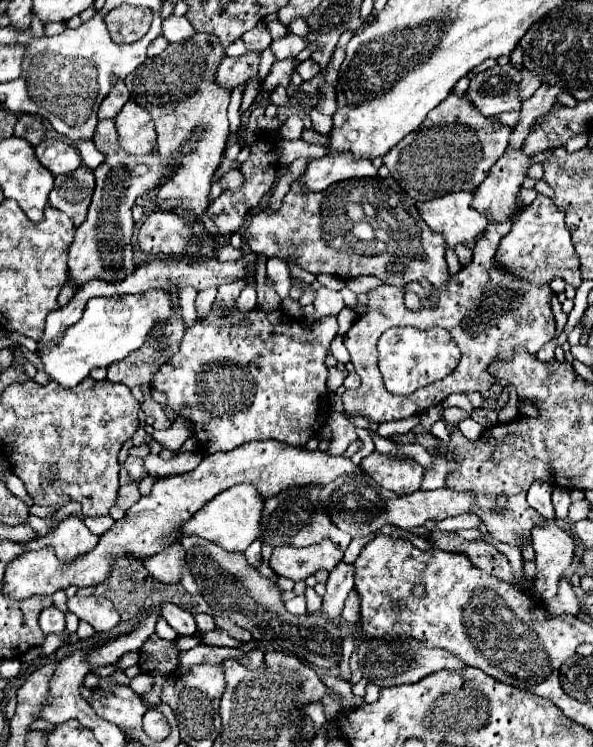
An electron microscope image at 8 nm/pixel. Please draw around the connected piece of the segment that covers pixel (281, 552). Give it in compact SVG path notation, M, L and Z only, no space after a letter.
M322 540L308 548L280 546L272 552L272 570L278 576L290 578L294 582L306 580L318 570L332 570L338 562L342 562L344 550L332 544L332 540Z

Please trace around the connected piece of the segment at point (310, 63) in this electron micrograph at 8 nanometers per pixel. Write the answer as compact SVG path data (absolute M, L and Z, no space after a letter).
M304 60L302 64L298 64L298 68L296 68L296 72L302 76L302 80L310 80L312 76L316 76L318 72L320 72L320 68L318 68L318 64L314 64L314 60Z

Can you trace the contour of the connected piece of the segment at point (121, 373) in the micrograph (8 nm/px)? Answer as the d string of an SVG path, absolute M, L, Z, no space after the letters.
M174 296L174 318L170 324L154 328L150 332L146 344L132 352L128 358L112 364L108 368L108 380L110 382L120 382L126 386L142 386L150 384L152 374L170 360L180 348L180 340L184 336L184 324L180 316L180 306L178 306L178 296Z

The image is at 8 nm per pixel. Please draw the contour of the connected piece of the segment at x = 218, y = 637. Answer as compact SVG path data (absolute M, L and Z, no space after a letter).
M212 630L212 632L200 632L202 634L202 640L204 644L210 644L210 646L232 646L232 648L238 648L242 642L240 640L234 640L228 636L228 632L224 630Z

